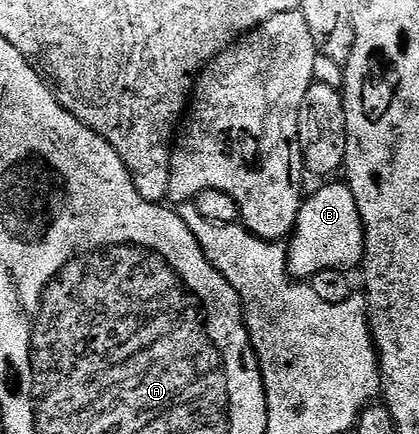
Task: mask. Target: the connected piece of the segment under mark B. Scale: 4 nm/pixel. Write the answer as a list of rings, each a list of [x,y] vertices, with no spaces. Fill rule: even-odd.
[[[328,181],[325,187],[320,187],[312,196],[305,198],[300,204],[300,212],[296,218],[296,228],[293,229],[290,236],[290,244],[292,243],[292,251],[290,247],[290,271],[297,280],[308,281],[314,273],[322,273],[326,269],[334,269],[335,271],[342,271],[345,269],[353,269],[352,267],[359,268],[364,258],[364,223],[360,220],[358,213],[358,205],[354,201],[354,193],[348,188],[347,182],[340,181],[340,183],[332,183],[336,181]]]

